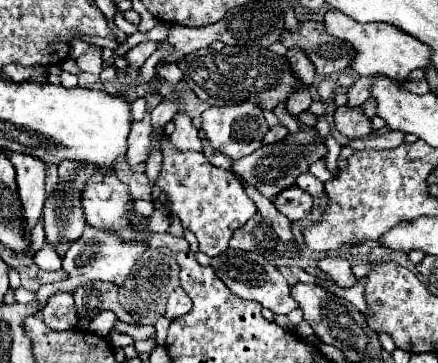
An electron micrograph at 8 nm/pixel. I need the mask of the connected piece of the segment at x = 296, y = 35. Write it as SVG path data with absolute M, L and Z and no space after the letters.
M305 20L299 22L299 30L281 32L281 44L285 48L303 48L309 60L313 62L317 74L337 74L349 66L349 58L353 58L353 50L349 50L347 42L325 34L323 22Z

